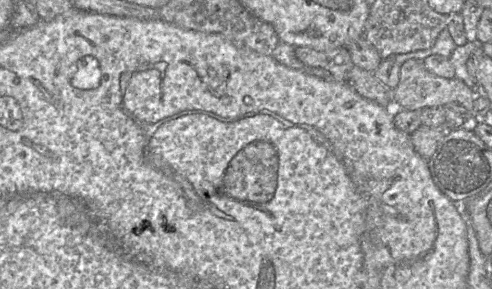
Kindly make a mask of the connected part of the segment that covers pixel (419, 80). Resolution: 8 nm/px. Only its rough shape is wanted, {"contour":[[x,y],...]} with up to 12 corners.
{"contour":[[422,60],[400,66],[392,90],[398,108],[451,108],[467,114],[476,89],[426,69]]}

